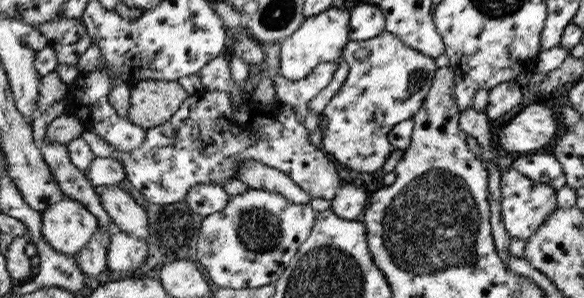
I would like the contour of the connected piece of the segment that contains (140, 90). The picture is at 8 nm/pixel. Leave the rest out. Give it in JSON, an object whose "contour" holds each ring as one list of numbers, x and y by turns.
{"contour":[[142,81,132,88,129,120,147,129,161,125,180,110,188,96,178,81]]}

